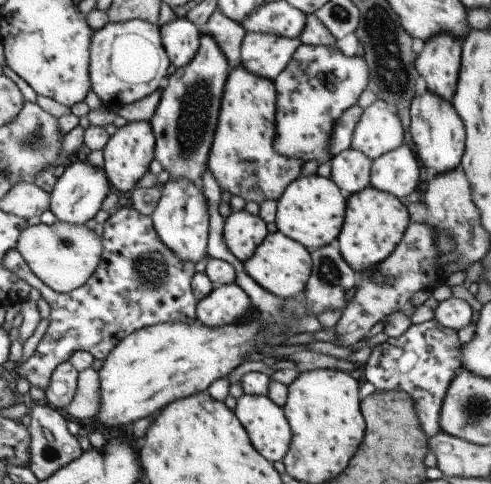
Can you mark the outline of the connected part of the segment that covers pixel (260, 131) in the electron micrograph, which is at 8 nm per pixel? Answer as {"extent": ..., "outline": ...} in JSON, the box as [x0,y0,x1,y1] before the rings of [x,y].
{"extent":[207,64,304,204],"outline":[[[240,64],[229,71],[221,100],[217,127],[207,160],[207,167],[214,173],[220,188],[232,195],[241,196],[246,202],[260,204],[264,200],[278,200],[290,183],[300,178],[304,163],[278,154],[273,147],[275,131],[276,89],[272,79],[258,76]]]}

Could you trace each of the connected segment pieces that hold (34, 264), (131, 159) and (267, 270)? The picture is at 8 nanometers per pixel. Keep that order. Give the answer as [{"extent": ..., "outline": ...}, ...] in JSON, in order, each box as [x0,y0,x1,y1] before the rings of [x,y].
[{"extent":[16,221,101,293],"outline":[[[56,221],[47,225],[28,225],[18,237],[16,250],[24,257],[31,271],[52,290],[69,293],[82,286],[93,274],[101,259],[101,238],[86,225]]]},{"extent":[103,122,155,190],"outline":[[[129,122],[109,138],[103,148],[103,169],[114,190],[134,190],[137,182],[148,172],[150,162],[155,159],[155,136],[150,122]]]},{"extent":[243,231,313,299],"outline":[[[280,231],[268,233],[254,254],[243,262],[244,270],[262,288],[282,299],[298,296],[305,290],[313,267],[311,251]]]}]

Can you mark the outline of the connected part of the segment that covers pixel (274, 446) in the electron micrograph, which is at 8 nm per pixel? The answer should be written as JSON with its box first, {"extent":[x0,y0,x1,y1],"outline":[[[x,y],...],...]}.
{"extent":[236,395,292,463],"outline":[[[243,395],[237,400],[236,418],[246,429],[254,448],[271,463],[288,452],[292,433],[284,409],[267,396]]]}

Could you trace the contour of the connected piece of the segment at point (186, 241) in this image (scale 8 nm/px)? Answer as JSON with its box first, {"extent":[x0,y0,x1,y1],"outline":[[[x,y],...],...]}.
{"extent":[151,177,209,264],"outline":[[[186,177],[170,179],[161,188],[161,197],[151,214],[154,228],[160,240],[180,260],[196,264],[207,254],[207,240],[209,237],[209,204],[201,187]]]}

